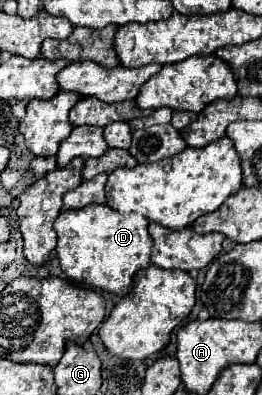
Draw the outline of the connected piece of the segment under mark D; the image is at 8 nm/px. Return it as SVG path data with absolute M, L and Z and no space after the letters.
M89 204L79 210L63 210L53 224L59 240L57 254L61 270L77 284L125 296L131 290L135 272L151 266L153 240L147 226L149 220L143 214L123 214L107 204Z

